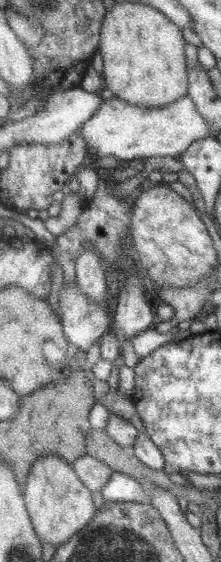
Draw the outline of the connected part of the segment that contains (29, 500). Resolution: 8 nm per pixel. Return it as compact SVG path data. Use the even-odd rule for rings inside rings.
M54 454L37 457L25 481L23 502L39 542L61 545L84 526L89 526L96 507L91 493L81 484L71 465Z

